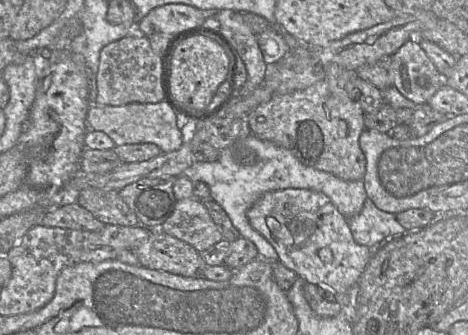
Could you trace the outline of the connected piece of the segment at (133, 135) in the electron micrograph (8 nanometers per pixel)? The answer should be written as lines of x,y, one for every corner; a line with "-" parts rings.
164,100
156,104
92,105
87,113
87,125
88,129
104,132
115,145
153,143
163,153
180,149
186,141
186,133
178,128
177,114

